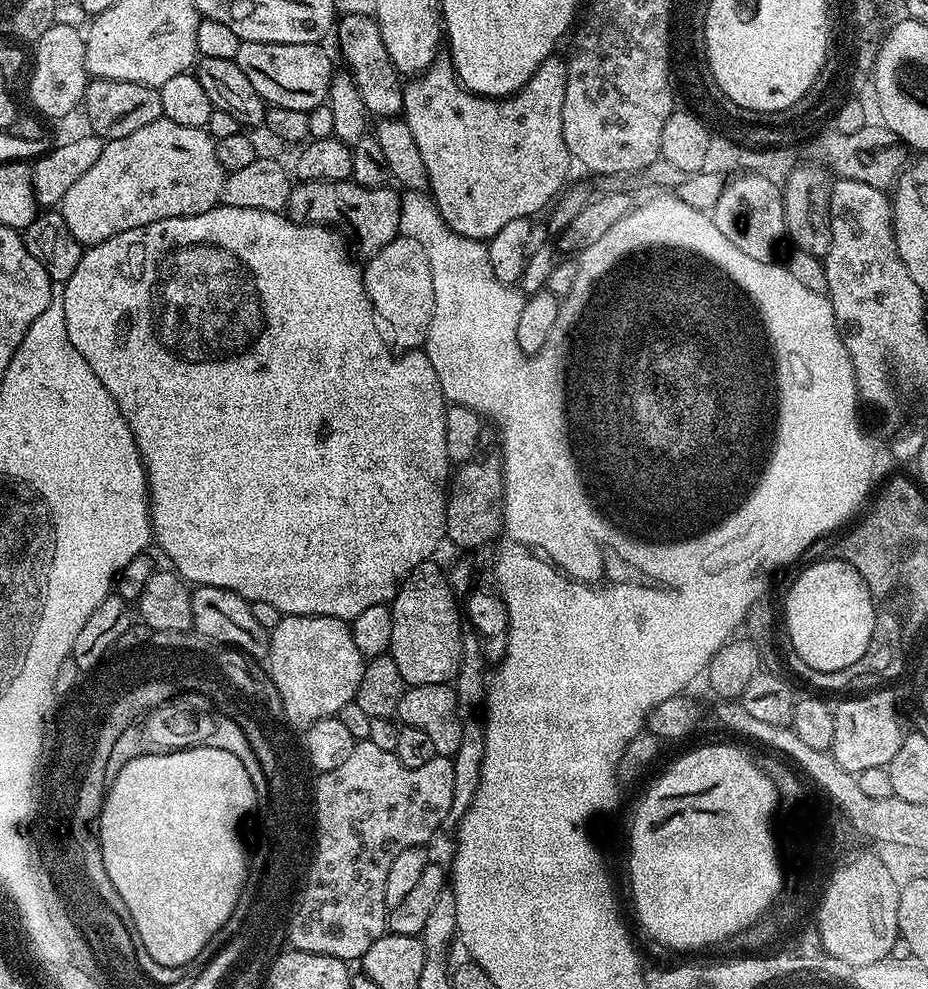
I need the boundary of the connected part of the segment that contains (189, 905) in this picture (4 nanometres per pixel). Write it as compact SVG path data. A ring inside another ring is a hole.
M224 750L210 754L188 752L188 756L152 756L152 760L136 760L136 764L124 766L124 776L118 776L108 788L98 825L102 862L112 885L127 900L130 918L142 924L148 952L156 960L164 960L164 964L188 960L216 932L216 923L227 915L227 907L232 907L232 900L236 900L243 872L243 856L240 844L236 844L236 820L252 804L252 789L245 771L232 756L224 756Z

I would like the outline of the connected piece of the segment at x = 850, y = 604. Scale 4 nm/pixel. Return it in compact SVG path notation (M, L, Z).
M824 558L812 564L788 588L788 597L782 608L782 624L788 627L788 640L791 651L796 652L807 666L814 670L830 672L842 670L846 666L854 666L858 658L867 654L873 642L872 635L878 628L875 604L866 582L854 570L854 566L845 559Z

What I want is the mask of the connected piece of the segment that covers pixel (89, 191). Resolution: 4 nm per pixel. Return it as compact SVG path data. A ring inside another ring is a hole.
M161 118L150 122L150 126L142 126L142 130L134 130L134 134L126 134L126 138L107 141L102 154L98 154L98 162L94 162L94 166L66 190L58 211L80 245L101 244L106 238L114 238L114 234L150 226L150 222L202 214L217 207L225 175L224 167L218 162L216 141L205 129L178 126L178 122Z

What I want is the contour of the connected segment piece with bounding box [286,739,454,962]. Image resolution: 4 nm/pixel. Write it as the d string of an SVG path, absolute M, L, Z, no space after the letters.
M367 739L356 742L346 760L324 772L320 782L319 837L304 887L288 921L287 943L297 952L359 961L387 929L386 874L394 858L407 848L427 845L427 840L446 824L453 802L454 766L449 757L437 755L426 766L407 768L398 762L395 752L382 750Z

